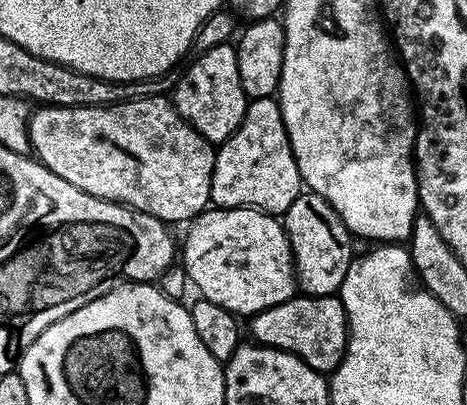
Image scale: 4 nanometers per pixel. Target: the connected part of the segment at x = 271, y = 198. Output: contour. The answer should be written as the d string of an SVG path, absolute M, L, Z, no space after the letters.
M275 98L251 100L236 132L215 152L211 202L217 207L255 207L280 217L302 193L298 165Z

